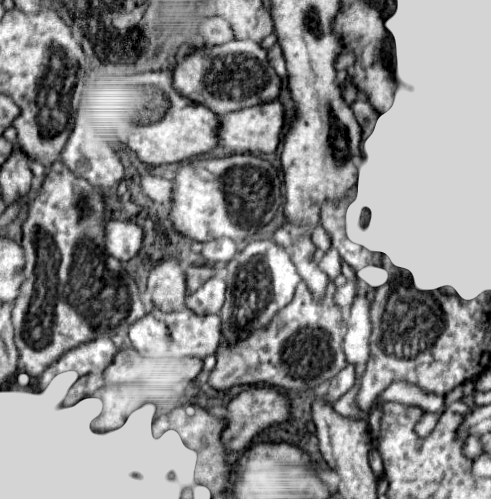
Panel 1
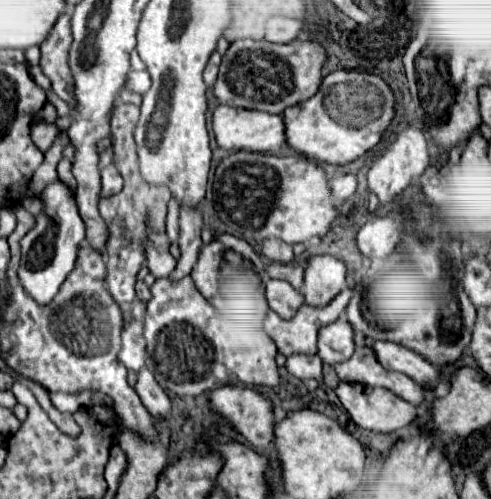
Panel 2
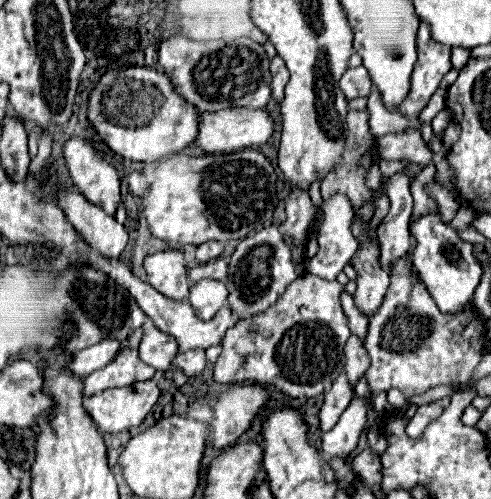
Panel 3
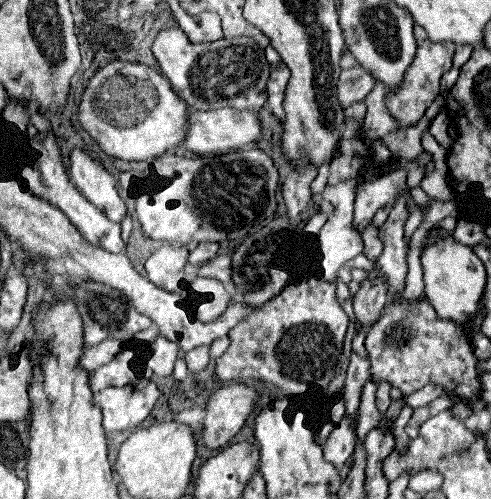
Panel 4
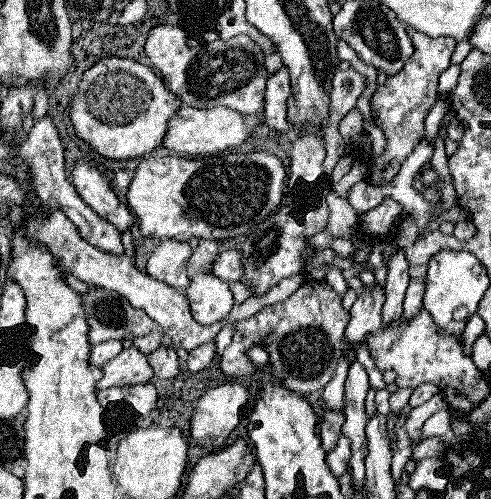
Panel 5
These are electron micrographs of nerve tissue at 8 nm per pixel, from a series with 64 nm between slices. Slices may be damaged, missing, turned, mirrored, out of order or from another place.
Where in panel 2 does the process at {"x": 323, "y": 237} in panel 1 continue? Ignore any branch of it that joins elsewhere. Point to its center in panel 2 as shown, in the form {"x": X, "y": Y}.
{"x": 171, "y": 219}

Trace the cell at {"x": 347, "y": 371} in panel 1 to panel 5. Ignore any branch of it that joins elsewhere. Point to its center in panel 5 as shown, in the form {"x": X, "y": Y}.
{"x": 331, "y": 428}

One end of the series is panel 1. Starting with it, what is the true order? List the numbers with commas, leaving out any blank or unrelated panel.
1, 2, 3, 4, 5

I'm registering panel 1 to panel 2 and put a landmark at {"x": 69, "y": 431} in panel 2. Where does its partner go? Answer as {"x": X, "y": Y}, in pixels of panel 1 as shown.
{"x": 421, "y": 431}

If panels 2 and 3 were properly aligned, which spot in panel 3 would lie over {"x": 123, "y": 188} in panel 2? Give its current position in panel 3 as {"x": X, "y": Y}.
{"x": 367, "y": 188}

